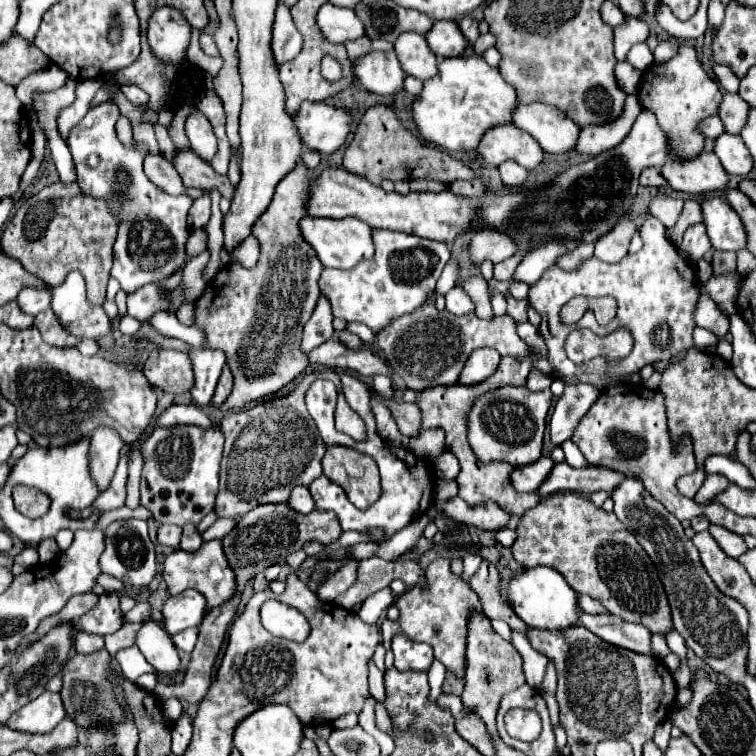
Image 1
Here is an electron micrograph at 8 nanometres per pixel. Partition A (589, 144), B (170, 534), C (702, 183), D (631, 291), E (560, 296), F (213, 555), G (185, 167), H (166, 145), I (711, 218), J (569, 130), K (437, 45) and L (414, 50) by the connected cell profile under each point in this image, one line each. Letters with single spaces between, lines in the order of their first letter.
A
B
C
D E
F
G
H
I
J
K
L

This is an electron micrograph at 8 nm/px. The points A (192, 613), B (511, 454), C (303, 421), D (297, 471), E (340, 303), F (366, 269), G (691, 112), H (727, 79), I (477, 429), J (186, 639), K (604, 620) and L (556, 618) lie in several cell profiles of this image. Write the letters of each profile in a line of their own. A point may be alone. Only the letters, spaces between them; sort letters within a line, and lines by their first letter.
A
B I
C D
E F
G
H
J
K
L

